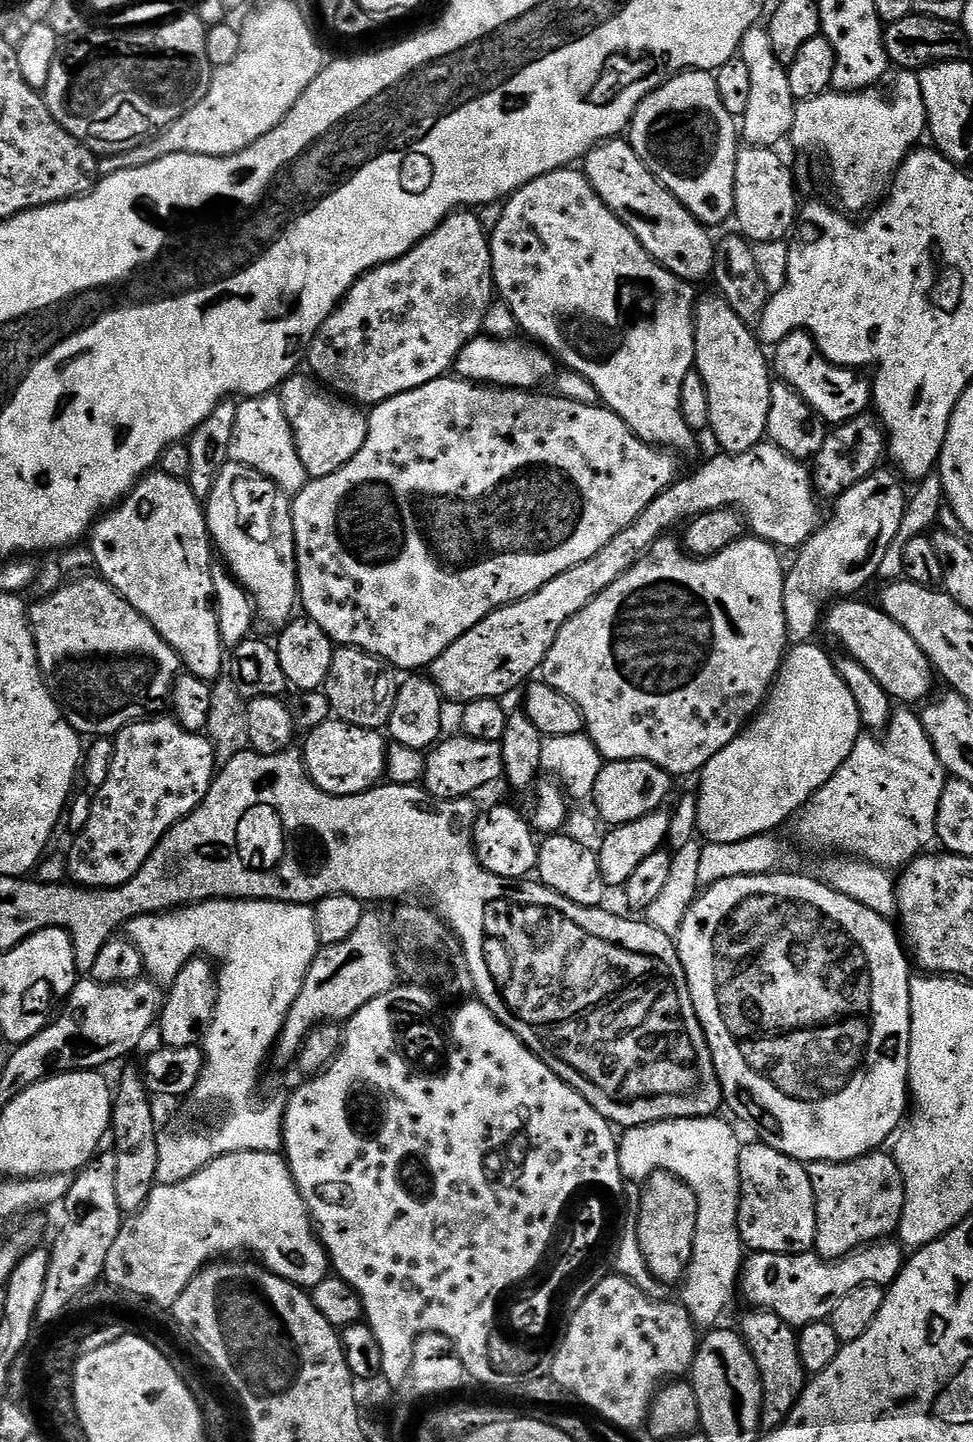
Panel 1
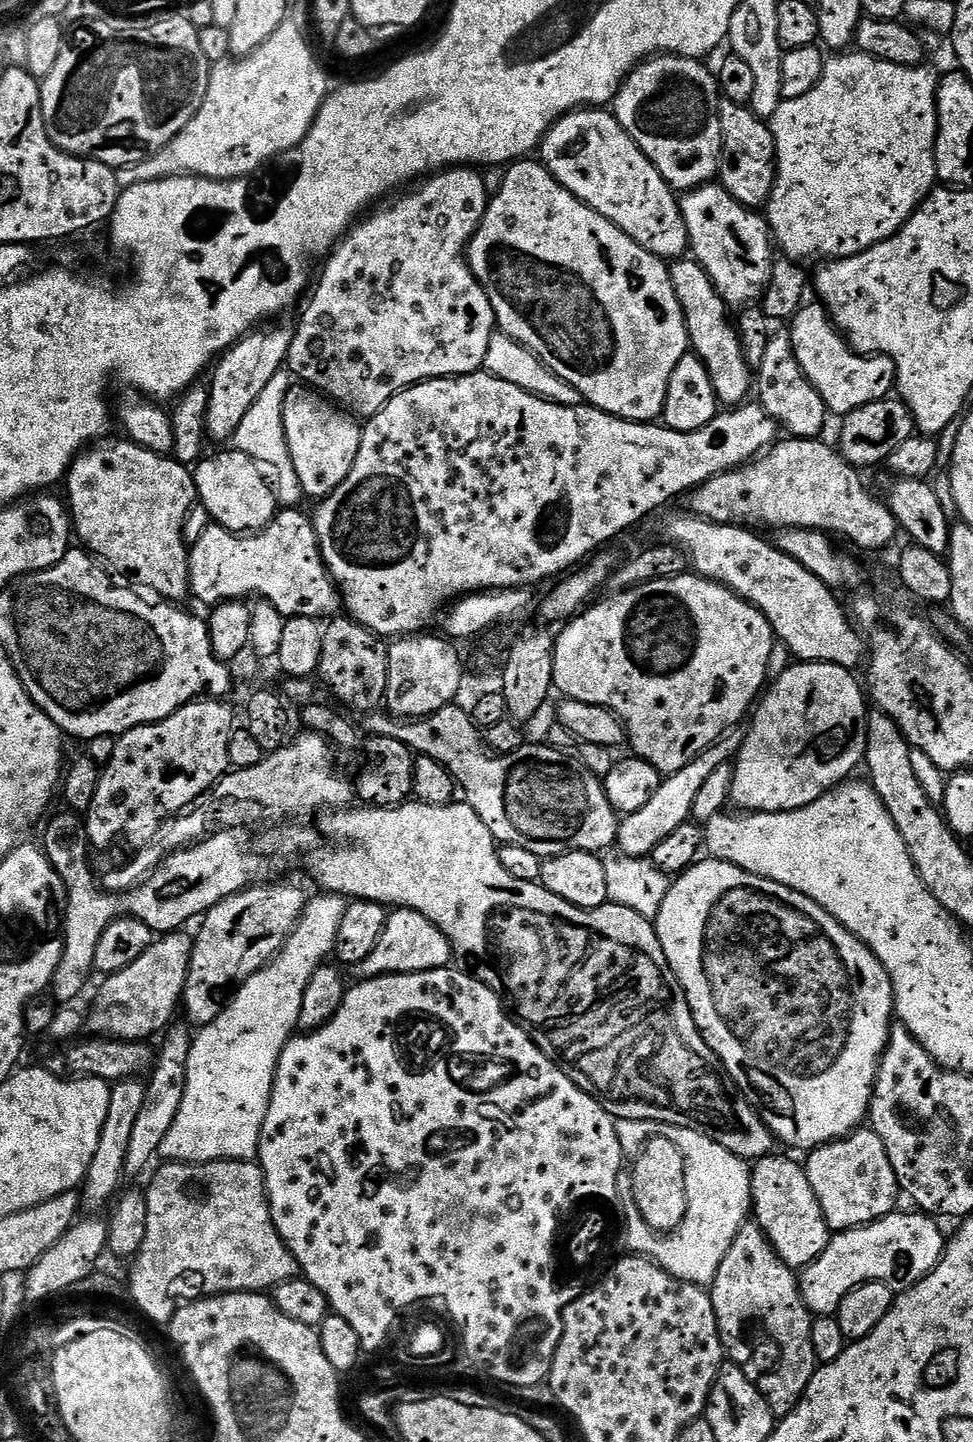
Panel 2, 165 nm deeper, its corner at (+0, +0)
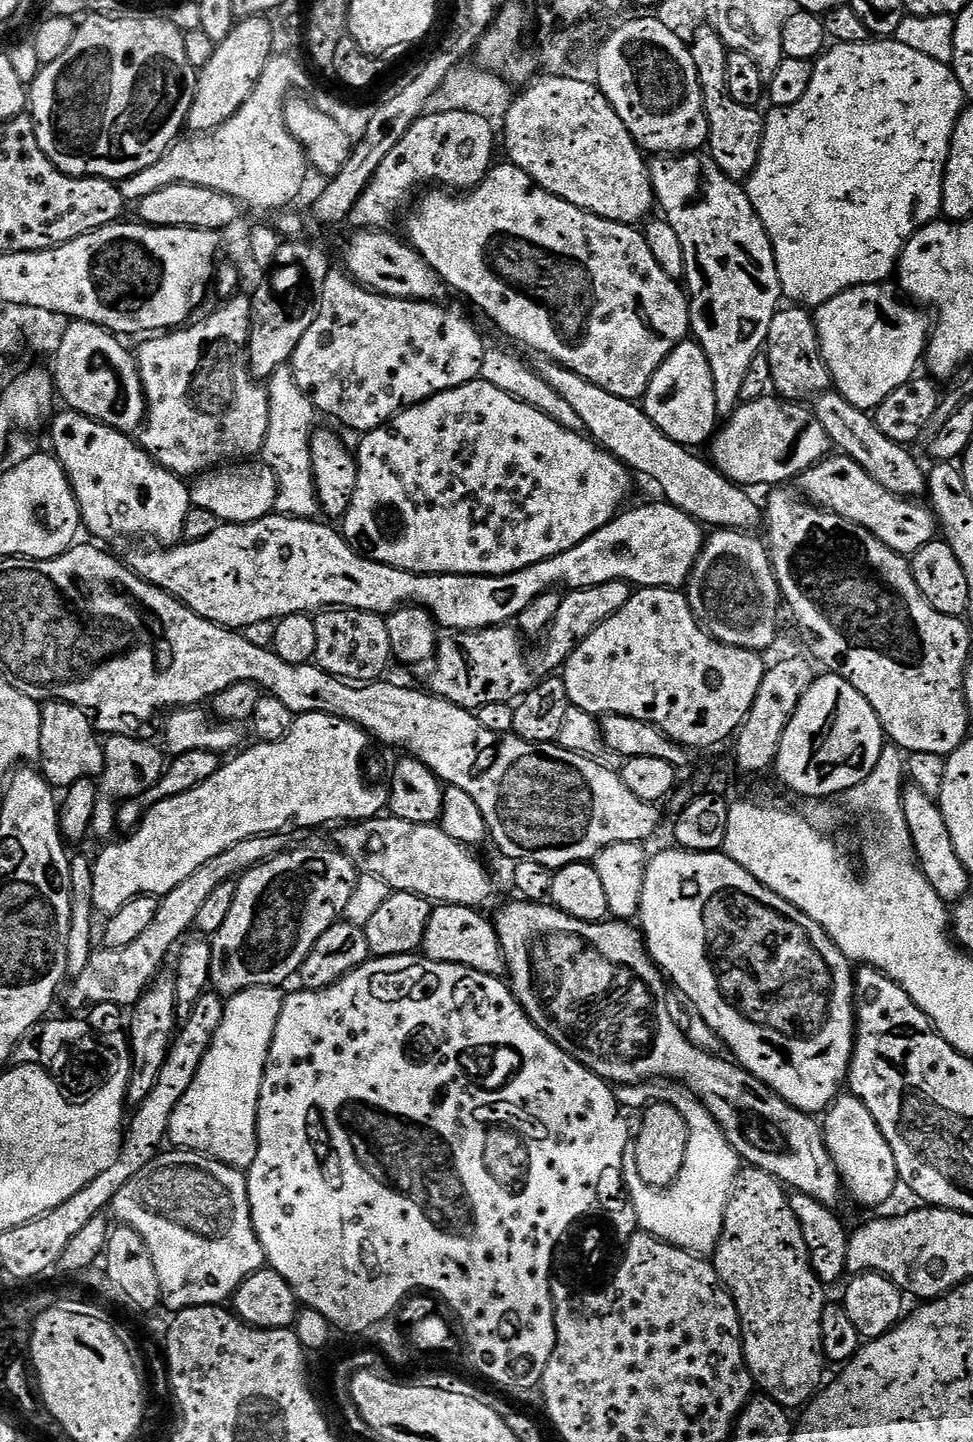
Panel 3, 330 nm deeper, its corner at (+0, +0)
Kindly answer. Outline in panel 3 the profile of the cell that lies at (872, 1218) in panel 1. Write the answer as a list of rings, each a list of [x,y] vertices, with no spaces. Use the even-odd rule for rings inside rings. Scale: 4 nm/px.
[[[841,1094],[823,1113],[822,1127],[826,1150],[832,1156],[847,1199],[849,1196],[864,1208],[876,1208],[886,1203],[898,1189],[900,1175],[894,1162],[894,1150],[890,1150],[890,1142],[886,1142],[882,1130],[878,1130],[874,1114],[870,1114],[856,1096]]]

